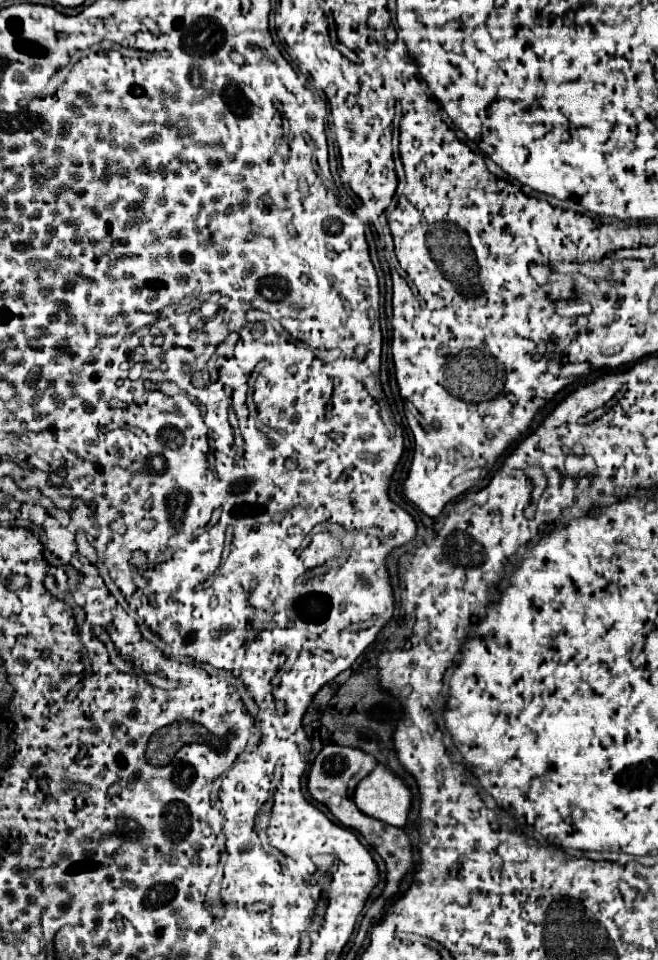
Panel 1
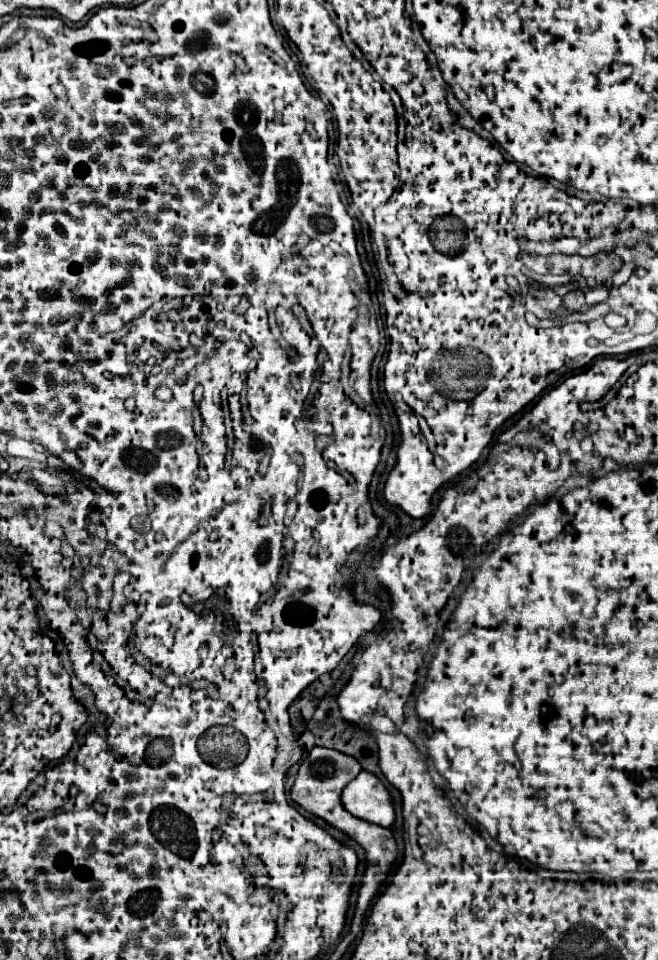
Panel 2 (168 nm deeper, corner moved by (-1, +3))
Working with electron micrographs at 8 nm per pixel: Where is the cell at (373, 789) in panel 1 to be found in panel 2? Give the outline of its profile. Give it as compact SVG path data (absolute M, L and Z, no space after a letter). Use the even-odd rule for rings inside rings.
M360 771L358 777L344 787L340 801L344 809L358 819L380 827L390 827L394 823L394 807L388 789L368 771Z

